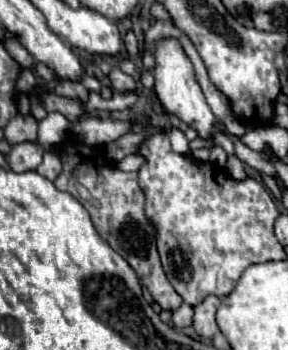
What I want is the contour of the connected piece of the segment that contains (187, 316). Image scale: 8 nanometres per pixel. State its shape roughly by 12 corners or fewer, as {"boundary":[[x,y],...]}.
{"boundary":[[183,303],[173,313],[175,327],[193,323],[193,307]]}

